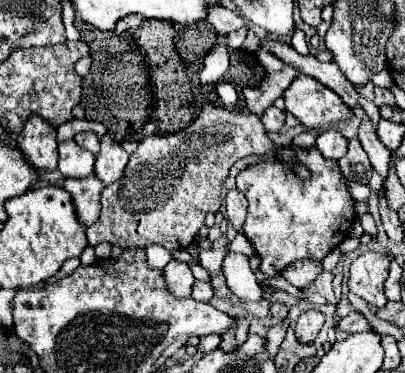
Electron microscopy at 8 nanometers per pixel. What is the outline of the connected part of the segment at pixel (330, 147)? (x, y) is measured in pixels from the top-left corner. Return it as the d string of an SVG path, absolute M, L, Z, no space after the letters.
M327 129L319 135L317 149L325 159L341 159L347 153L347 139L337 129Z

